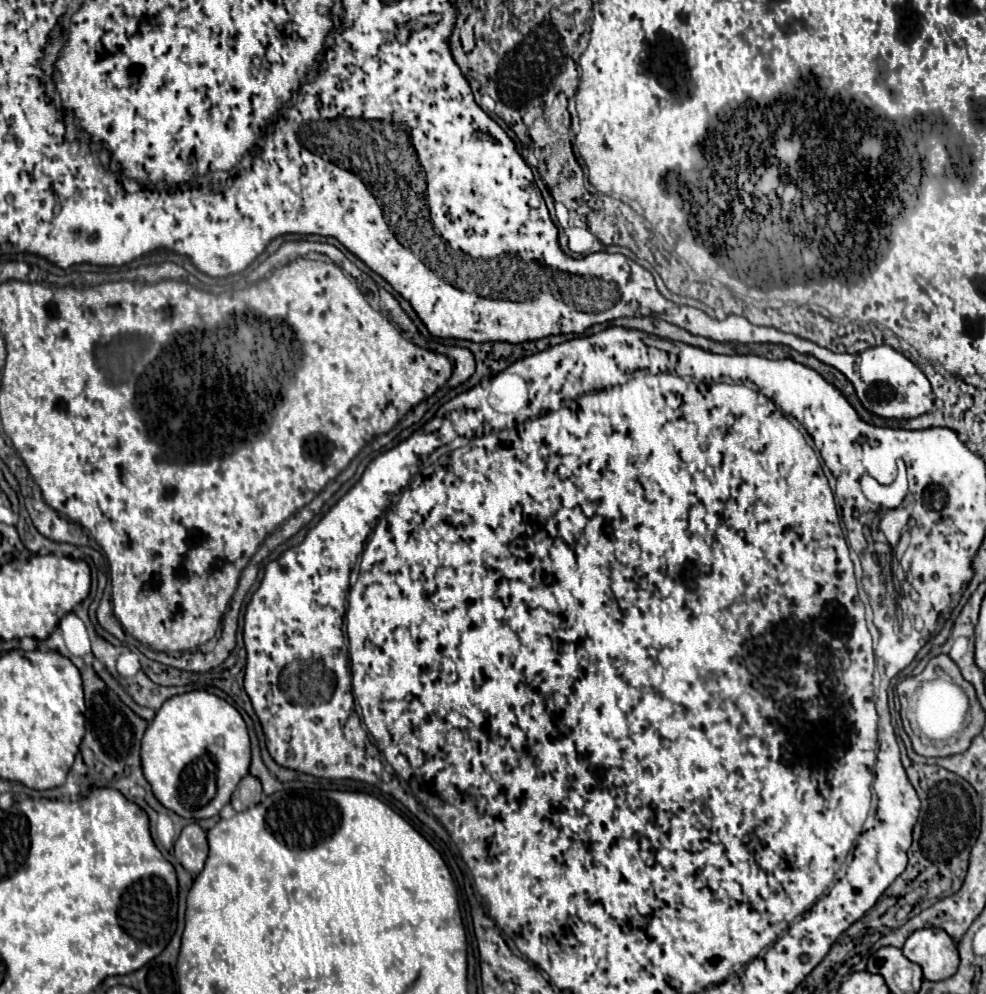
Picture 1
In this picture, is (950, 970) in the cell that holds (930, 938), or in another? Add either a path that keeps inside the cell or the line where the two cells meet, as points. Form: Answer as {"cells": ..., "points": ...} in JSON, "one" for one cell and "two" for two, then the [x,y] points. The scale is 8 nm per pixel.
{"cells":"one","points":[[945,973]]}

